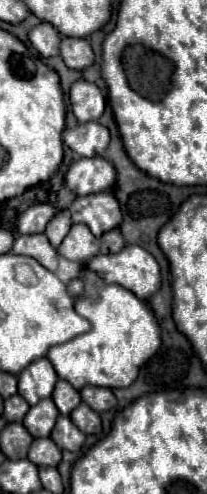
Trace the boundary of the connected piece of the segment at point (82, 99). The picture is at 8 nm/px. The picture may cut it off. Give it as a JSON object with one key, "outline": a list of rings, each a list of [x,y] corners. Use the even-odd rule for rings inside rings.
{"outline":[[[77,80],[71,84],[69,102],[71,102],[71,110],[79,122],[99,120],[99,116],[105,110],[105,98],[103,98],[101,90],[87,80]]]}

